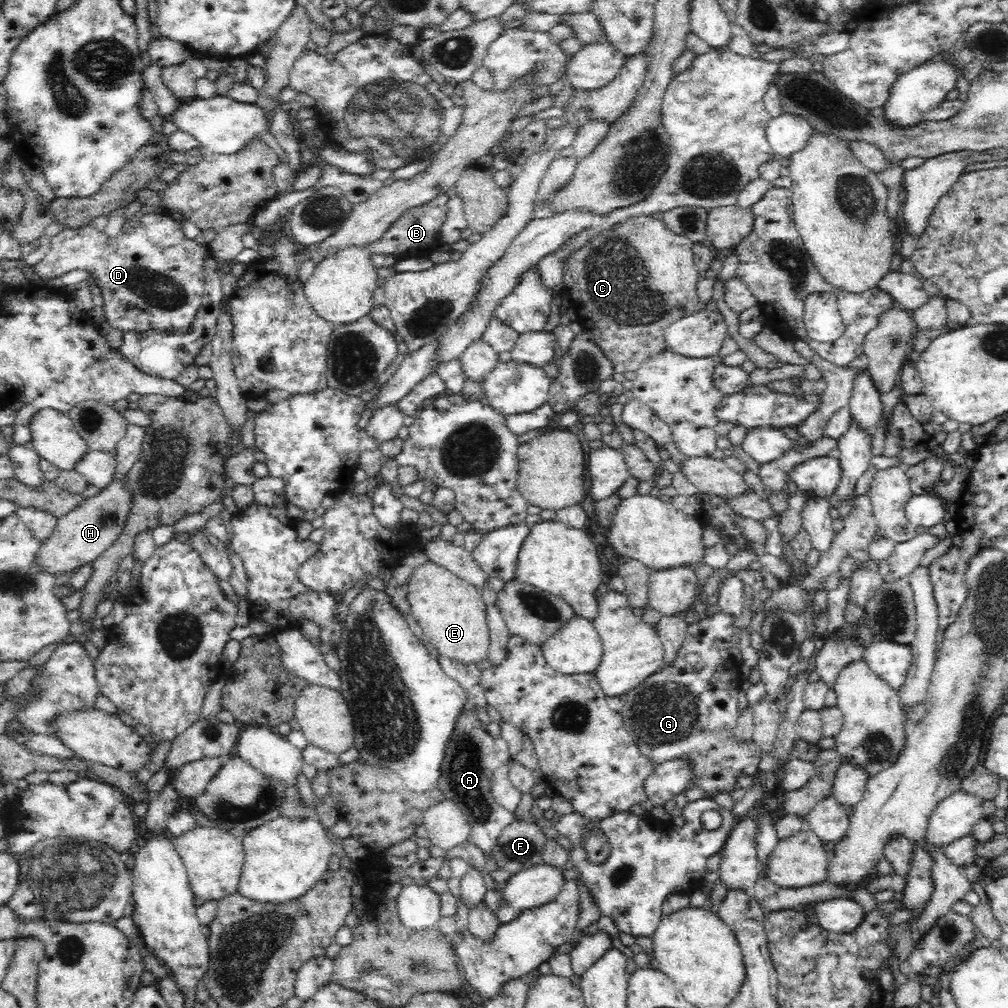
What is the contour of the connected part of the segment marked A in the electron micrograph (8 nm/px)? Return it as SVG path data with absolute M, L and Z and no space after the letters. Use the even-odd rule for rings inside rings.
M466 707L457 721L456 729L452 732L446 748L446 755L441 768L436 788L440 789L446 799L453 800L472 828L468 842L475 844L484 851L485 867L489 872L498 870L498 863L492 857L498 838L506 826L514 822L515 814L496 802L491 791L491 778L494 771L510 762L511 755L505 741L492 736L482 724L475 712Z

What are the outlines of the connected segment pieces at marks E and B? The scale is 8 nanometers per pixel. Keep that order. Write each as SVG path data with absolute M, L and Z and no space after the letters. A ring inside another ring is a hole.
M428 561L414 568L406 580L405 595L414 619L438 654L465 665L486 660L489 653L490 631L486 621L486 606L479 588L472 586L447 568Z
M440 194L434 200L410 208L406 213L400 215L400 218L390 226L389 230L377 242L372 242L367 248L372 255L384 255L386 258L410 258L410 254L422 254L427 256L429 253L438 249L441 245L440 236L442 235L442 226L446 221L449 207L450 194Z

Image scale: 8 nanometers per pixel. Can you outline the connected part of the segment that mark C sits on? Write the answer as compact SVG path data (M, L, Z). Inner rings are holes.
M651 215L638 216L601 233L587 246L572 252L565 263L561 295L569 295L569 310L576 313L576 320L584 330L594 334L596 345L612 361L614 372L637 371L647 358L665 352L667 328L679 318L695 312L697 284L701 279L694 264L694 244L686 236L668 231L663 220L656 220Z

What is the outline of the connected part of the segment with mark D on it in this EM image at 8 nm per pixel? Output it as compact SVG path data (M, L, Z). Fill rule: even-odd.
M166 212L163 214L144 214L140 218L140 222L134 227L128 226L127 220L127 229L132 230L131 233L119 233L116 238L108 238L103 232L99 232L94 226L88 225L78 229L65 228L59 234L51 238L51 248L50 251L36 264L34 271L38 274L38 277L43 278L44 280L58 278L68 272L73 272L74 270L86 270L90 275L93 275L101 289L101 297L99 302L101 302L106 321L113 328L119 328L123 332L134 331L135 333L142 333L147 331L166 331L167 333L180 333L188 334L191 329L191 322L194 320L198 309L201 307L202 297L206 288L206 277L204 277L204 260L206 254L206 247L204 245L197 244L195 240L190 240L186 238L184 232L178 222L175 222L170 215Z

